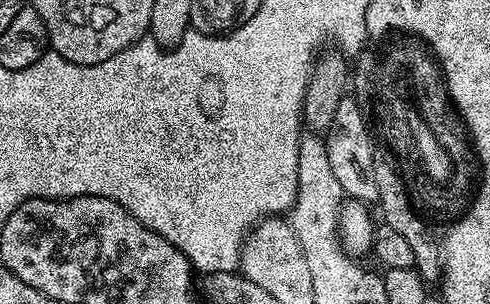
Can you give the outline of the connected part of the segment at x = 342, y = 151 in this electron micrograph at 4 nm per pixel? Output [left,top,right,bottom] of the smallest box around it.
[324,96,382,203]

